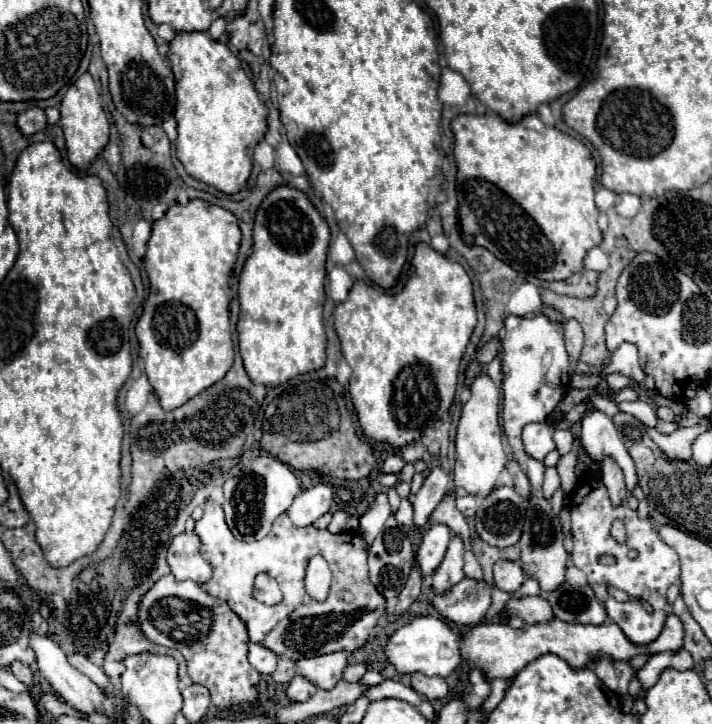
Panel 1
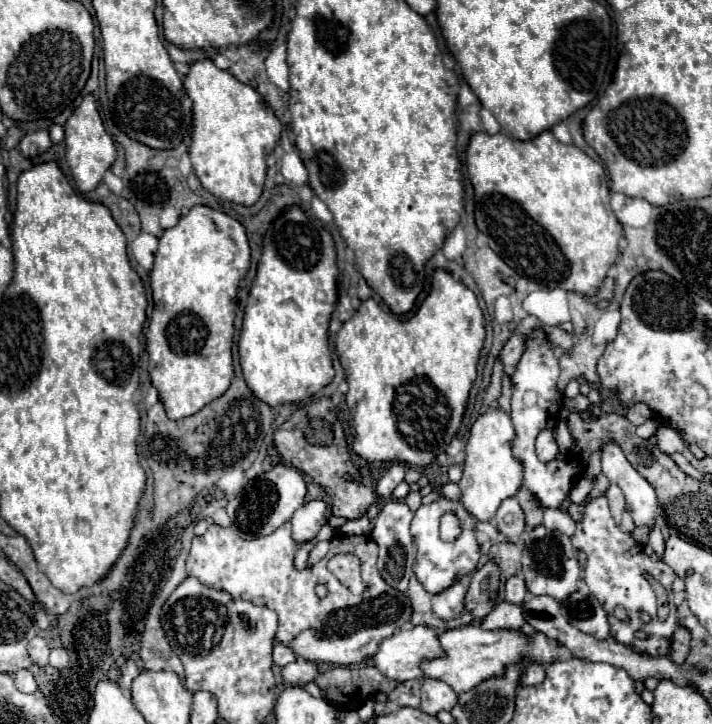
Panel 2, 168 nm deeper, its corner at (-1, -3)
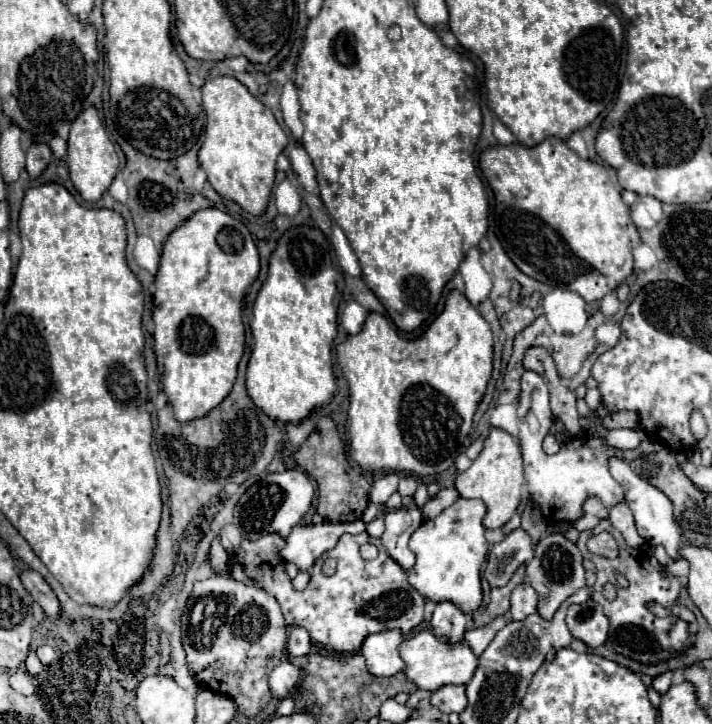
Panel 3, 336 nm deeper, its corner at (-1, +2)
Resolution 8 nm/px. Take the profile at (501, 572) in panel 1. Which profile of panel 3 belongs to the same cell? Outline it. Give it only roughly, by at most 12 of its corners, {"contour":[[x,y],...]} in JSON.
{"contour":[[529,583],[511,593],[511,617],[521,621],[537,611],[537,593]]}

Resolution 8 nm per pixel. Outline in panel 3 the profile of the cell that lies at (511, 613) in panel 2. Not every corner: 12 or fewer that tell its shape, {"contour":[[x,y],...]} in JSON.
{"contour":[[507,615],[493,617],[487,625],[465,633],[467,645],[477,655],[507,625]]}

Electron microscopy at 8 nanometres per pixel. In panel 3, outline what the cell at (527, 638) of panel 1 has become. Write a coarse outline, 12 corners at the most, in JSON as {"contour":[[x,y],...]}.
{"contour":[[425,629],[399,649],[419,687],[467,685],[479,657]]}

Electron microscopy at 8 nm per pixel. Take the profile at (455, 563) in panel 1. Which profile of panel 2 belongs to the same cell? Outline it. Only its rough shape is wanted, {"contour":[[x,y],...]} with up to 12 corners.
{"contour":[[465,580],[433,596],[433,614],[445,622],[465,610]]}

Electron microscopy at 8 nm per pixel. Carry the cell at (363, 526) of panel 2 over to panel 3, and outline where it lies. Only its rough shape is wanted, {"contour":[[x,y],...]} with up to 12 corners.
{"contour":[[354,522],[295,525],[281,551],[285,561],[309,569],[344,533],[358,534]]}

